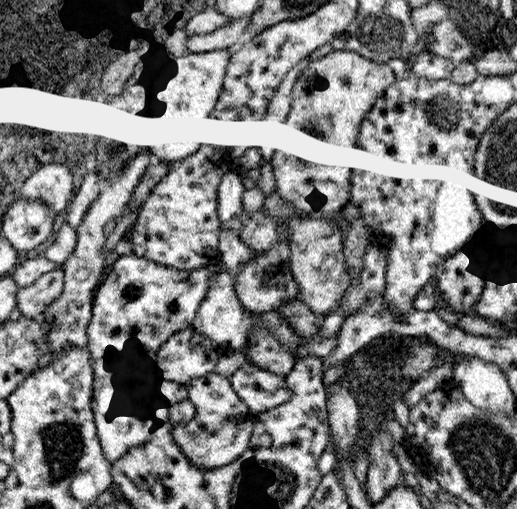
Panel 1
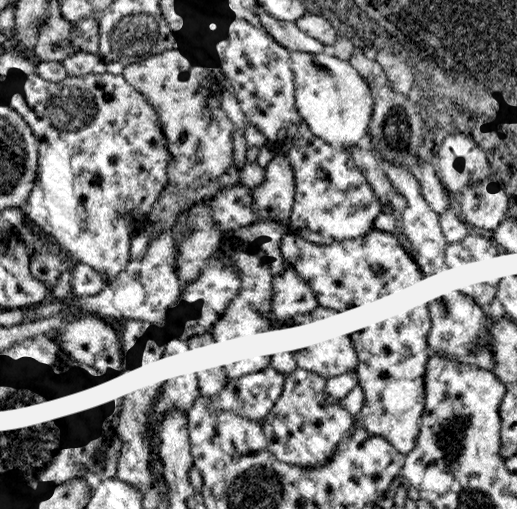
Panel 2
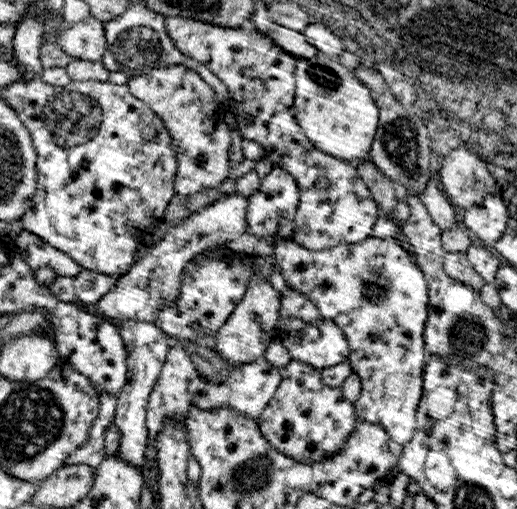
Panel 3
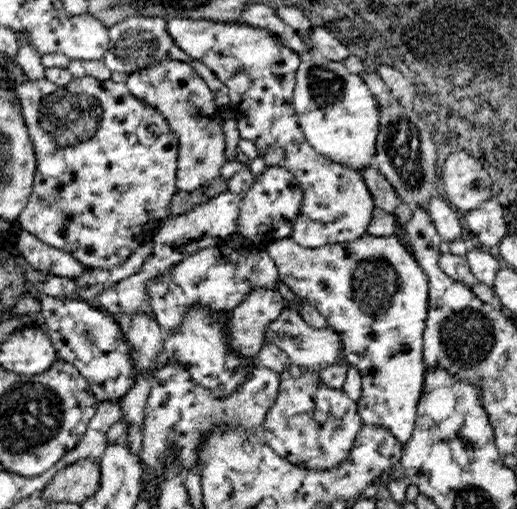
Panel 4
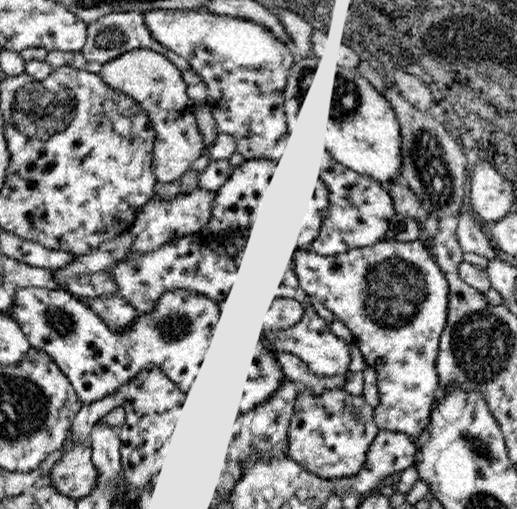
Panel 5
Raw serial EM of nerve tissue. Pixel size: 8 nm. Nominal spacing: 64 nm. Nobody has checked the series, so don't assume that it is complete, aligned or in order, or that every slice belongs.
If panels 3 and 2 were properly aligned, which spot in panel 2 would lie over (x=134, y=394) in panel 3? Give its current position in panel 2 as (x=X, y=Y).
(x=136, y=404)

